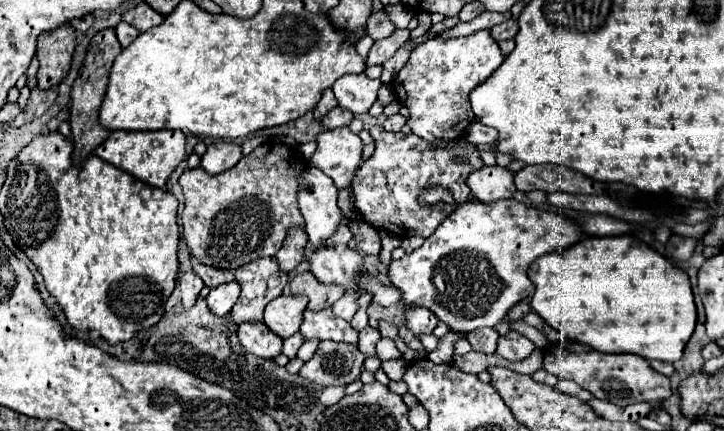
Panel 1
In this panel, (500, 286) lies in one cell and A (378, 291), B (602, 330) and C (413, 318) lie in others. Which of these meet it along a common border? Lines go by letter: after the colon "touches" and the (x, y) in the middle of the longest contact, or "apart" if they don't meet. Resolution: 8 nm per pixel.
A: touches (399, 289)
B: touches (541, 256)
C: touches (426, 308)

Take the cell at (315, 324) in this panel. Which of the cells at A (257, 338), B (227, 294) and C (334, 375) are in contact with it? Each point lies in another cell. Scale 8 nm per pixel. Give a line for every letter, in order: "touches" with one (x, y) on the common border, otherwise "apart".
A: apart
B: apart
C: touches (338, 341)

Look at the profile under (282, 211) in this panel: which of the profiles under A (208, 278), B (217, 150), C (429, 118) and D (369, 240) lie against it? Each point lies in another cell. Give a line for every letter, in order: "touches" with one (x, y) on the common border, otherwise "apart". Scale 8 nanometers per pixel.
A: touches (216, 267)
B: touches (220, 172)
C: apart
D: apart

